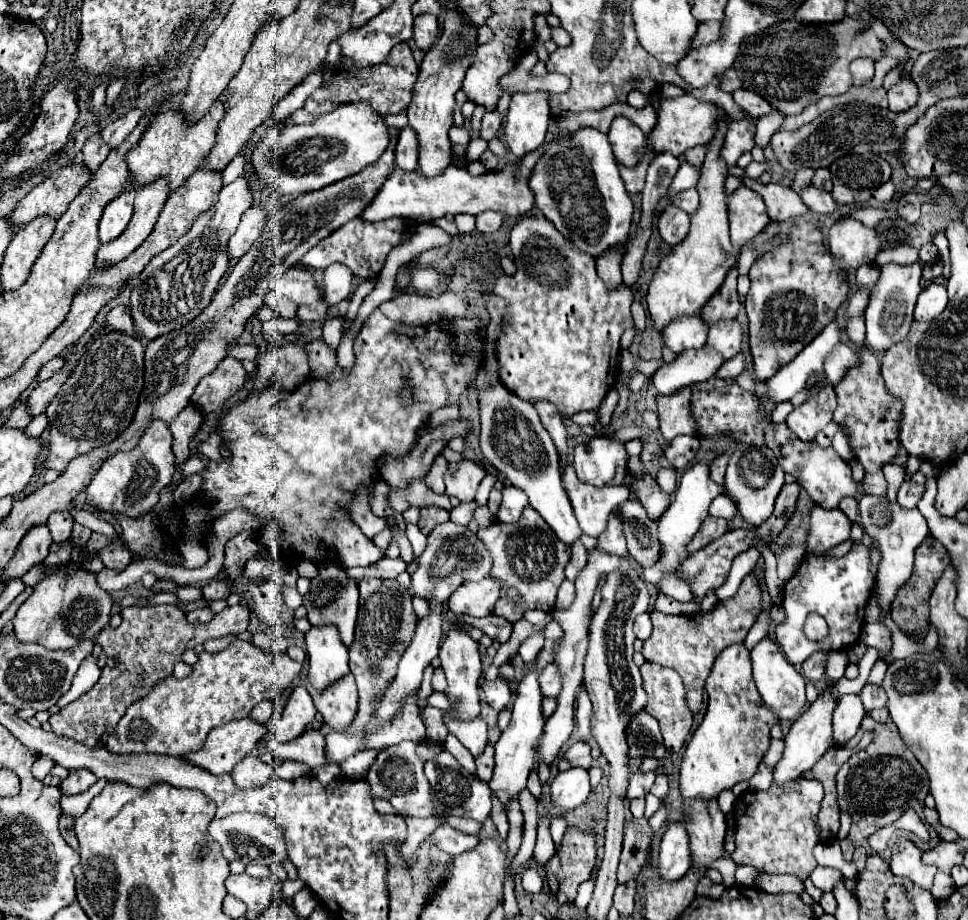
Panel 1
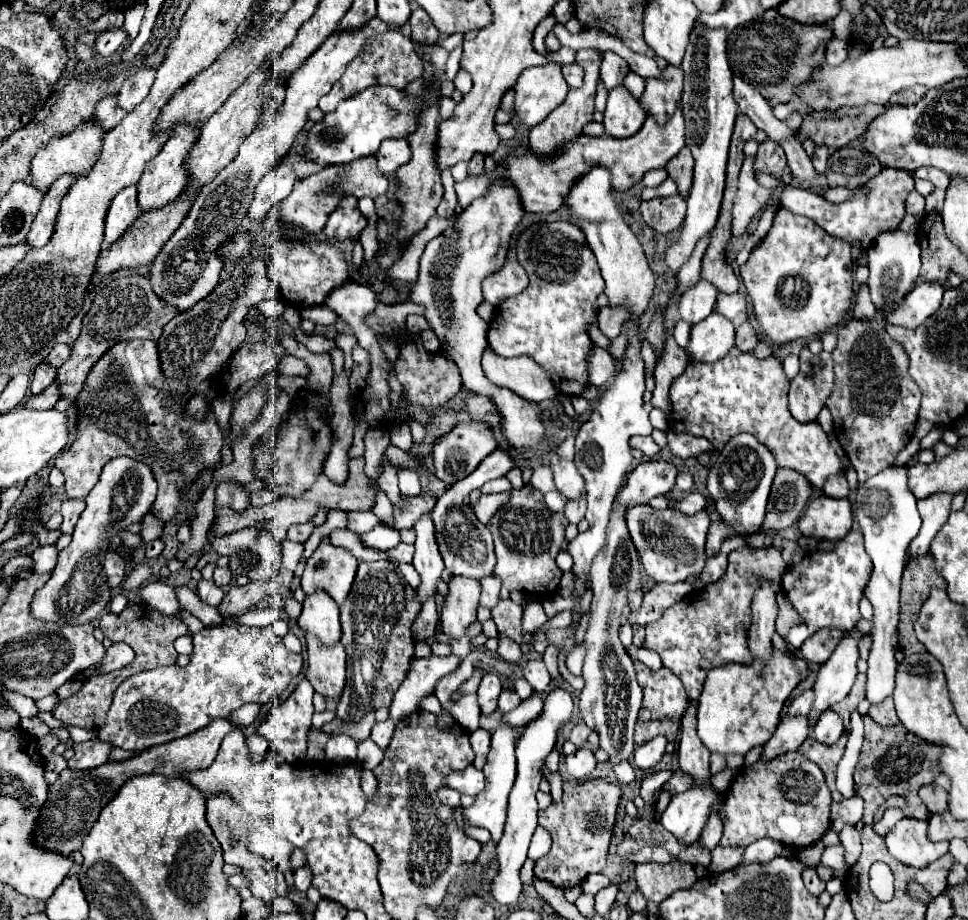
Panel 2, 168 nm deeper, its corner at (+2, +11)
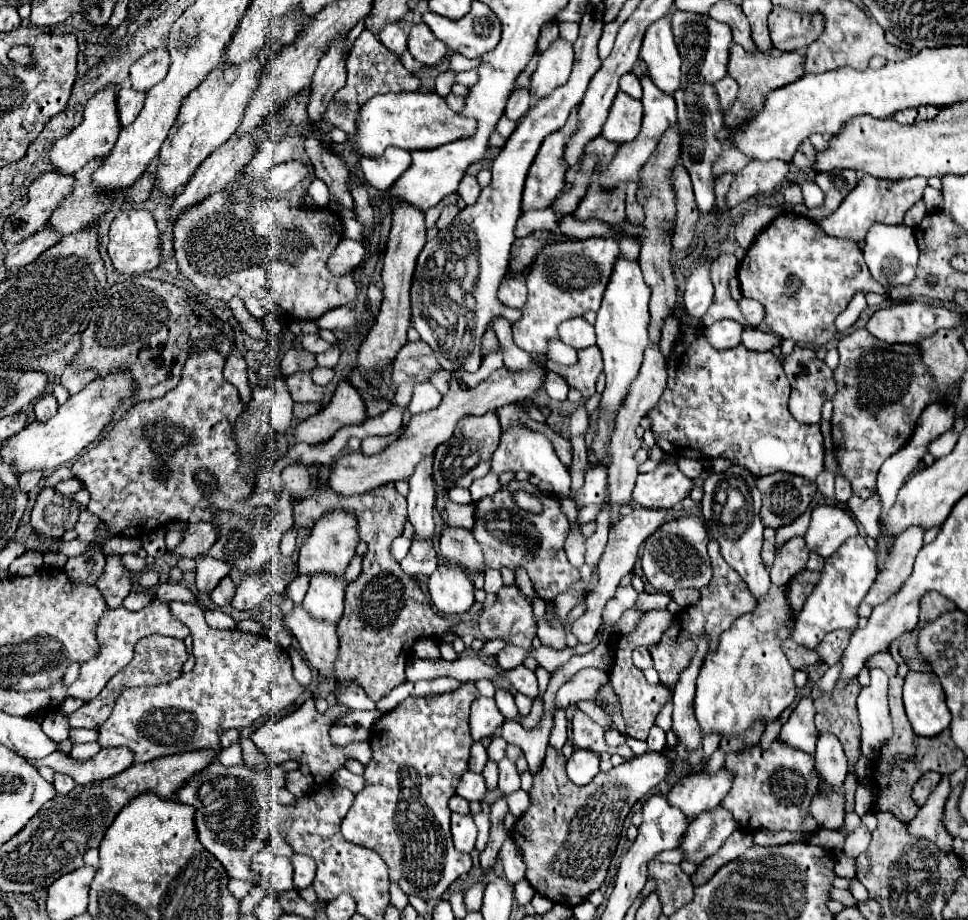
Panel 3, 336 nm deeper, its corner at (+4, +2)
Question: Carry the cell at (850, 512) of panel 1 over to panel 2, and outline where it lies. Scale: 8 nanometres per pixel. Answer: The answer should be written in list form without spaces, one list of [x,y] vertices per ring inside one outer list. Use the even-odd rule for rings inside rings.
[[[840,474],[836,478],[828,478],[828,482],[824,484],[824,494],[830,498],[846,498],[848,492],[850,492],[850,488],[848,488],[844,474]]]

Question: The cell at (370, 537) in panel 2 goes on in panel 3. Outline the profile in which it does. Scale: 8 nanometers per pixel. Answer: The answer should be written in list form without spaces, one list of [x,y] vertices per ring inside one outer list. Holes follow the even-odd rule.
[[[406,537],[394,539],[394,543],[392,543],[392,555],[394,555],[396,561],[402,561],[402,559],[406,557],[406,553],[408,553],[408,549],[410,549],[410,543],[412,543],[412,541],[408,541]]]

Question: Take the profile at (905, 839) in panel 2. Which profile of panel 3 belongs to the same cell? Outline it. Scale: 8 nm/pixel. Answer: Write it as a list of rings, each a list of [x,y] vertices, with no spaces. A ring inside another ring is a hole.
[[[942,775],[938,787],[930,793],[928,801],[920,807],[918,815],[910,821],[908,831],[916,837],[924,837],[932,843],[938,843],[942,851],[952,851],[952,835],[946,831],[942,817],[944,817],[944,803],[950,795],[950,775]]]

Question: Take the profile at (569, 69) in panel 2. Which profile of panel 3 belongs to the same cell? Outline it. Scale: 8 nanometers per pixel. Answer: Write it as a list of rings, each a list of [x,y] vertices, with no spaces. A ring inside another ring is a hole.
[[[604,1],[586,7],[588,17],[582,17],[580,21],[580,35],[574,43],[576,59],[568,83],[538,101],[518,121],[518,127],[494,159],[492,183],[482,189],[474,205],[464,207],[446,229],[438,231],[418,255],[412,279],[412,325],[420,337],[430,343],[438,363],[448,371],[476,371],[480,367],[480,341],[490,319],[502,313],[512,313],[510,307],[504,307],[498,301],[496,291],[508,271],[510,245],[516,239],[514,227],[520,217],[524,179],[542,141],[566,123],[570,111],[580,105],[590,77],[602,65],[598,57],[598,41],[604,27],[602,13]]]

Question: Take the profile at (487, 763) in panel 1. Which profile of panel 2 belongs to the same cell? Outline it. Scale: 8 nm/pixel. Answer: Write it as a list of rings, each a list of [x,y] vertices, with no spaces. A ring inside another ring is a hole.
[[[478,728],[476,732],[470,734],[470,744],[472,744],[474,752],[476,752],[474,766],[476,766],[478,770],[482,770],[482,766],[484,766],[484,762],[486,762],[486,756],[488,756],[488,750],[490,750],[490,732]]]

